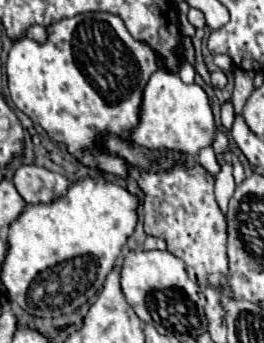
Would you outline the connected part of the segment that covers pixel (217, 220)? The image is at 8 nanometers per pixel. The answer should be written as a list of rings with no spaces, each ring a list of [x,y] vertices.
[[[192,158],[190,168],[174,168],[174,172],[140,172],[138,186],[144,192],[144,232],[166,240],[168,252],[186,264],[186,272],[194,282],[222,292],[228,280],[226,218],[214,196],[214,176]]]

